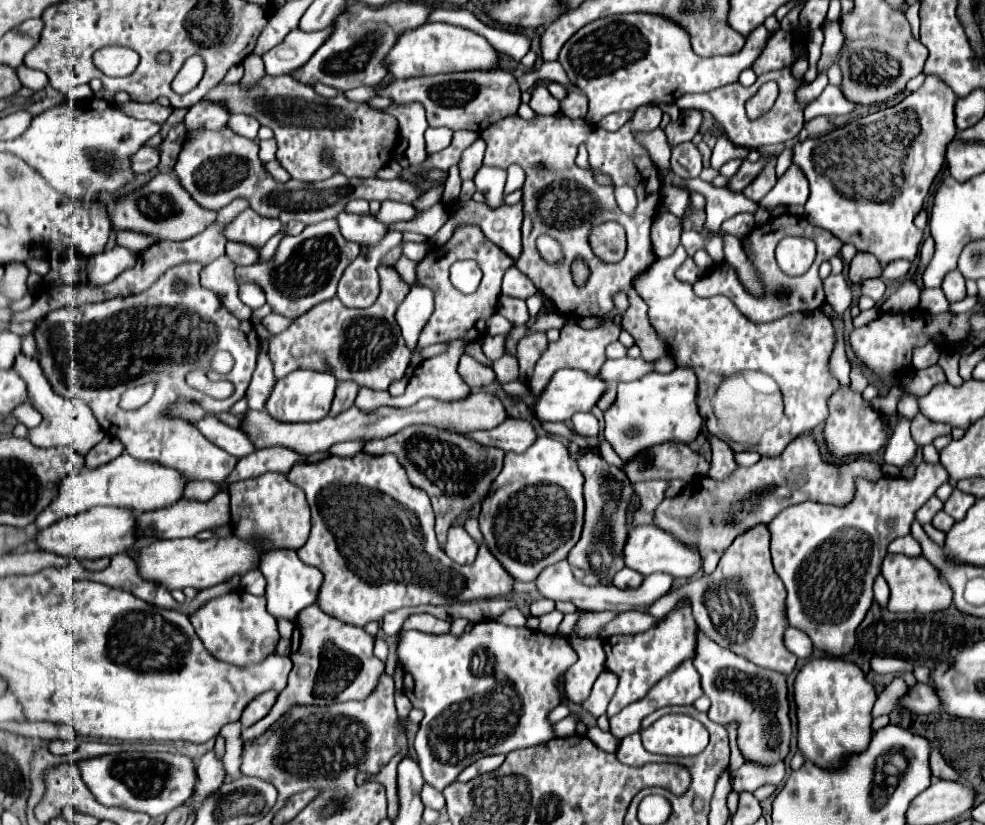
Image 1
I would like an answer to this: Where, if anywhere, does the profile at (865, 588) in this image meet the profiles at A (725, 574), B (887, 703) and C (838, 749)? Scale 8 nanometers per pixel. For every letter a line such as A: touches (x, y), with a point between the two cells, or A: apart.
A: touches (777, 574)
B: apart
C: touches (833, 656)

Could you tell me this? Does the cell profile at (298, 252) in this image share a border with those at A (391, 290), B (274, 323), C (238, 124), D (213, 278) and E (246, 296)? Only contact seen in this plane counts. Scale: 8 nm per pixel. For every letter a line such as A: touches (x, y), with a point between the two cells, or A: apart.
A: touches (313, 306)
B: touches (280, 315)
C: apart
D: touches (235, 276)
E: touches (256, 286)

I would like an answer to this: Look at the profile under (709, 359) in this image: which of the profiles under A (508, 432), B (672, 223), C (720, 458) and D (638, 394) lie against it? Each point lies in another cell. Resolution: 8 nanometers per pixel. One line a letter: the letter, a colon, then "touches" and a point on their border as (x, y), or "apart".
A: apart
B: touches (671, 254)
C: touches (723, 441)
D: touches (696, 393)

